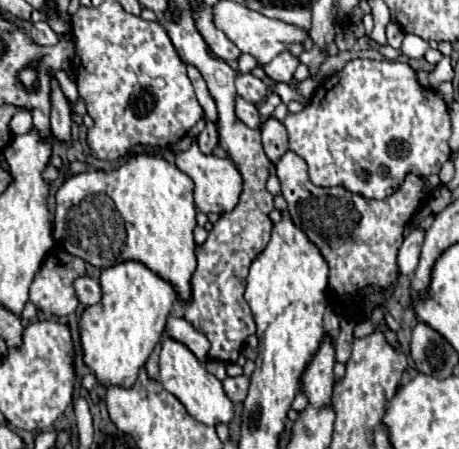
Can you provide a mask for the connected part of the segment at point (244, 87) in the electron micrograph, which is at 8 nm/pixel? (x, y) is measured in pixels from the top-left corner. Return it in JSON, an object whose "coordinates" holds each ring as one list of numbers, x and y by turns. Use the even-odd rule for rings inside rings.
{"coordinates":[[238,74,236,76,236,92,238,92,238,96,242,96,248,102,262,100,266,90,268,90,268,86,252,74]]}

